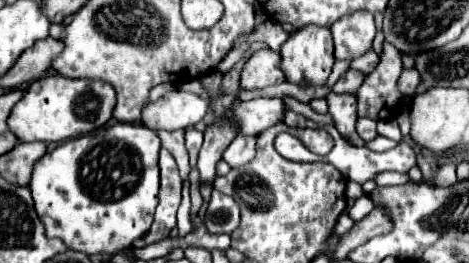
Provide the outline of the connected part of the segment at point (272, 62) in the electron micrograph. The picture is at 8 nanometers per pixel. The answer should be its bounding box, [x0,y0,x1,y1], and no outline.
[240,48,286,88]

